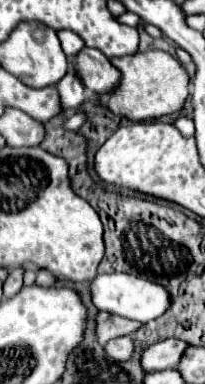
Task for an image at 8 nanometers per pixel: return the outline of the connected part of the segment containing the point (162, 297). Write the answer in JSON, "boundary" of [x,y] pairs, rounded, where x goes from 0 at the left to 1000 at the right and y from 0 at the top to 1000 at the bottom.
{"boundary":[[[620,711],[473,716],[444,737],[444,773],[483,810],[580,815],[600,826],[639,826],[639,831],[668,831],[698,841],[785,826],[834,794],[834,763],[795,742],[668,721],[668,716],[620,716]]]}

